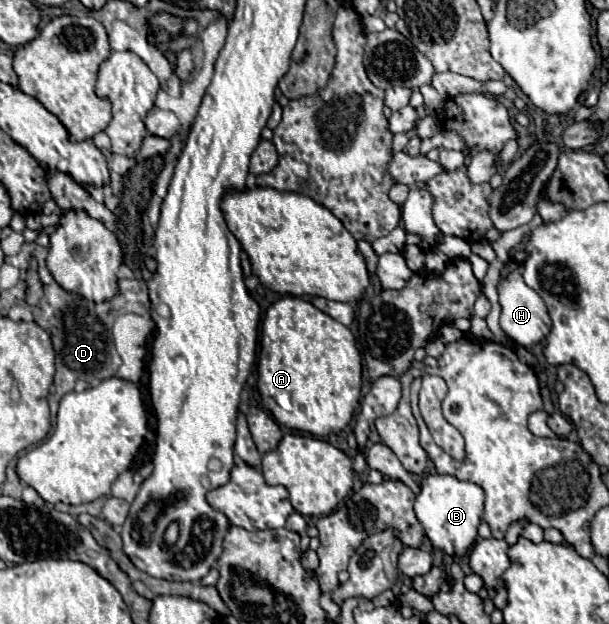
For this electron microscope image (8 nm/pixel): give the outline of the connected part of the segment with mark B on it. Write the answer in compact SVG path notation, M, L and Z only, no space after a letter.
M423 474L421 492L417 494L415 514L425 528L427 538L449 556L463 556L477 540L477 526L483 514L485 492L475 482L459 480L451 474Z

